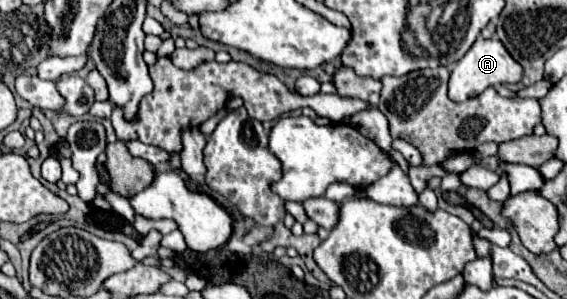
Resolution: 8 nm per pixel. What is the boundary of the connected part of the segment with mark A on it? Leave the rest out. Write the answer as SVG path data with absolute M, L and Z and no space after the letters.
M478 37L470 51L456 63L450 75L448 95L452 101L466 101L470 97L480 95L486 87L492 85L506 85L506 83L518 83L522 79L522 65L512 59L512 55L506 51L500 39L484 39Z

